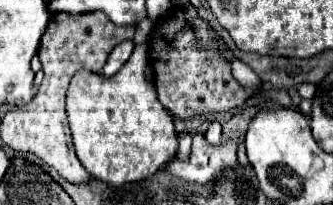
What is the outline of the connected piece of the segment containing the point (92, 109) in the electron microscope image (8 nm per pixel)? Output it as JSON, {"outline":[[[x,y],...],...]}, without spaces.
{"outline":[[[142,43],[134,47],[124,69],[112,79],[92,71],[78,71],[72,77],[66,113],[76,155],[90,177],[102,183],[124,185],[152,177],[178,153],[178,133],[172,115],[160,105],[154,85],[144,79],[146,65],[146,43]]]}

